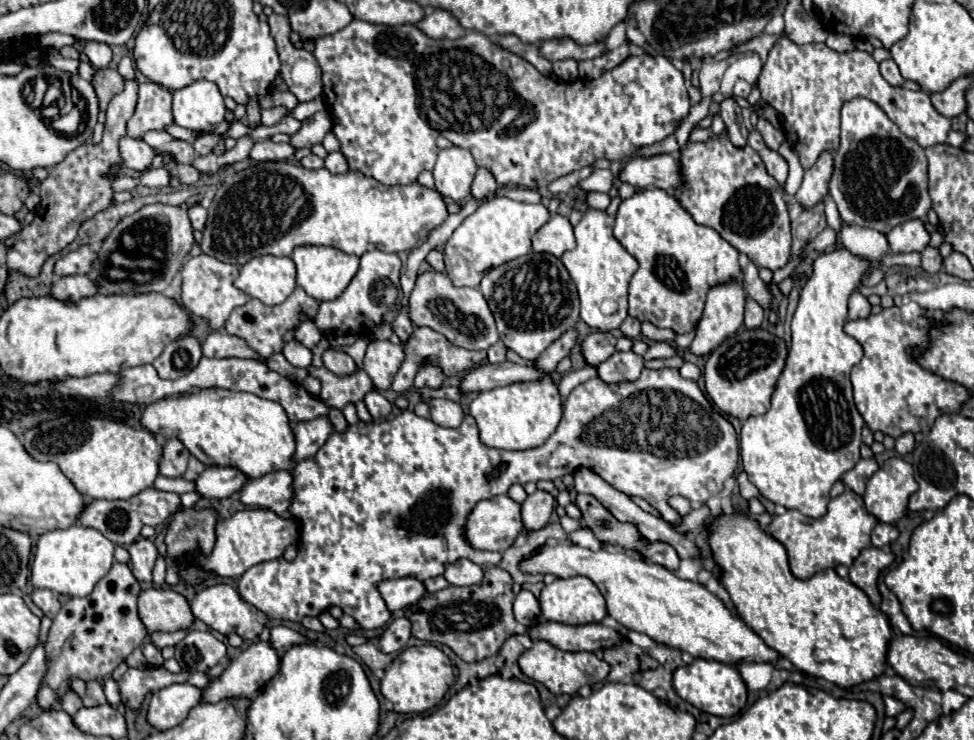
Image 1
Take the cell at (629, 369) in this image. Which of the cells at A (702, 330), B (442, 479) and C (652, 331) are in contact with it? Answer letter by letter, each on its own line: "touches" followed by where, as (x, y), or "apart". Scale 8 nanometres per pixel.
A: apart
B: touches (622, 380)
C: apart

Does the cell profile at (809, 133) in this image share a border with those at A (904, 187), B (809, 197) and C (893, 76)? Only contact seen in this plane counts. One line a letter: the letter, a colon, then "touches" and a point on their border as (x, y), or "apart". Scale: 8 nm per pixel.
A: touches (883, 112)
B: touches (818, 158)
C: touches (885, 78)

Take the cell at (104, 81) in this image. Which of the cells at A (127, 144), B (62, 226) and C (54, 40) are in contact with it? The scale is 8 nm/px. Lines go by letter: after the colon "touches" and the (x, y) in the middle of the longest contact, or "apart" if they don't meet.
A: apart
B: touches (115, 95)
C: apart

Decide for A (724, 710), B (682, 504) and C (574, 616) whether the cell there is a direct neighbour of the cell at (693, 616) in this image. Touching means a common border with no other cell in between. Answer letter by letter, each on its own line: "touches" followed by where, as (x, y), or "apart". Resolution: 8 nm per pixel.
A: touches (716, 660)
B: apart
C: touches (595, 586)

